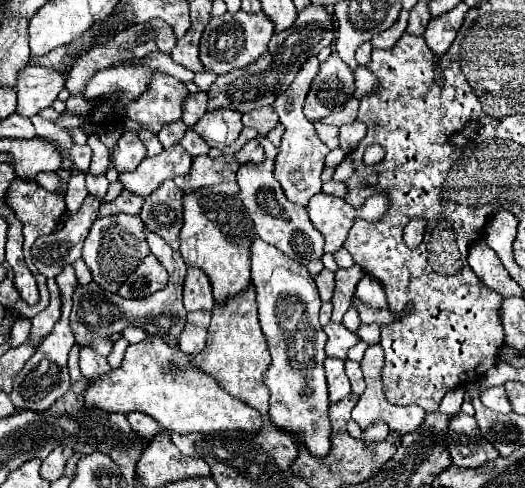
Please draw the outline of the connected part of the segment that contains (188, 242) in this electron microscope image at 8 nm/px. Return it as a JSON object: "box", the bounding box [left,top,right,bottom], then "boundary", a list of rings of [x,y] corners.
{"box":[179,182,255,306],"boundary":[[[221,182],[183,196],[183,228],[179,252],[187,266],[201,268],[213,286],[215,302],[221,306],[229,298],[245,292],[251,284],[249,252],[255,240],[253,220],[239,200],[237,182]]]}

